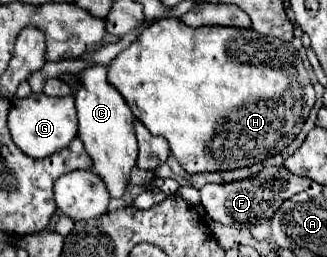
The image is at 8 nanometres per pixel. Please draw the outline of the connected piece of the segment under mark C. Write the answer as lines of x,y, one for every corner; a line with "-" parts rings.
93,64
79,74
79,88
75,92
75,106
79,116
79,138
93,158
93,168
103,178
109,194
121,198
125,192
125,178
137,162
137,140
133,130
133,112
125,98
109,84
107,66

